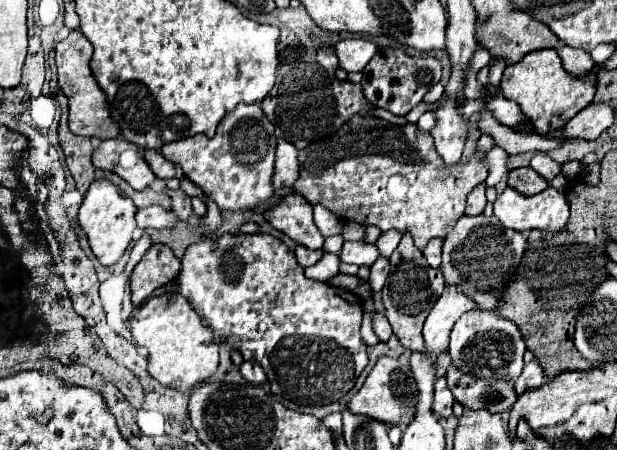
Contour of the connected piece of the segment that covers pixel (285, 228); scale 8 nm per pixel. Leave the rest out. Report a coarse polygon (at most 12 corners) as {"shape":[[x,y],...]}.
{"shape":[[301,194],[285,196],[265,212],[273,228],[311,250],[325,238],[313,206]]}

